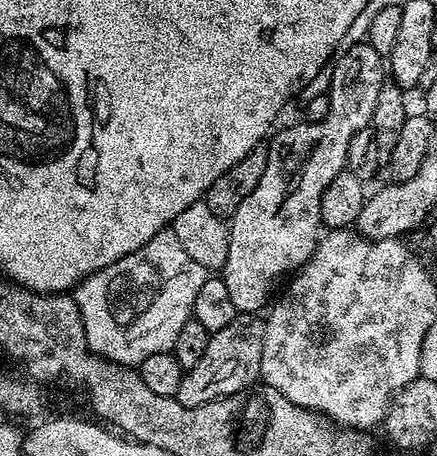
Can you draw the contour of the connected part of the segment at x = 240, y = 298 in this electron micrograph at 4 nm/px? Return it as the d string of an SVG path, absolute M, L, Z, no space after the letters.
M363 42L351 46L345 52L340 52L335 57L330 71L332 87L328 96L327 114L320 120L284 128L271 137L267 145L266 171L262 174L262 179L258 181L254 194L250 194L250 198L246 198L246 202L242 202L242 206L238 206L238 210L230 218L228 224L230 254L226 254L222 278L239 313L259 313L269 303L273 281L280 279L283 281L289 274L303 268L304 263L312 257L316 242L322 235L320 211L326 186L330 186L330 182L334 182L334 178L338 178L338 174L345 171L351 139L363 128L371 125L378 92L386 83L385 57L380 56L378 50L374 50L374 46Z

